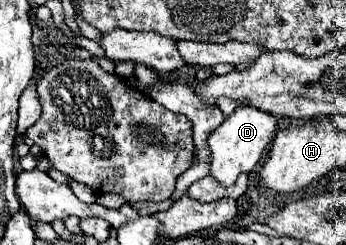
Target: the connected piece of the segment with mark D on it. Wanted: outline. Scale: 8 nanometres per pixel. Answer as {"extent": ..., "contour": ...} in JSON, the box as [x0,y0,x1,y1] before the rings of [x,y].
{"extent":[207,106,277,186],"contour":[[[247,106],[235,108],[235,112],[229,118],[225,118],[225,122],[219,128],[215,128],[207,138],[207,146],[211,152],[209,176],[213,176],[219,182],[219,186],[235,184],[241,172],[251,172],[253,166],[259,162],[263,150],[273,140],[275,130],[277,120],[269,112],[261,112],[257,108]]]}

